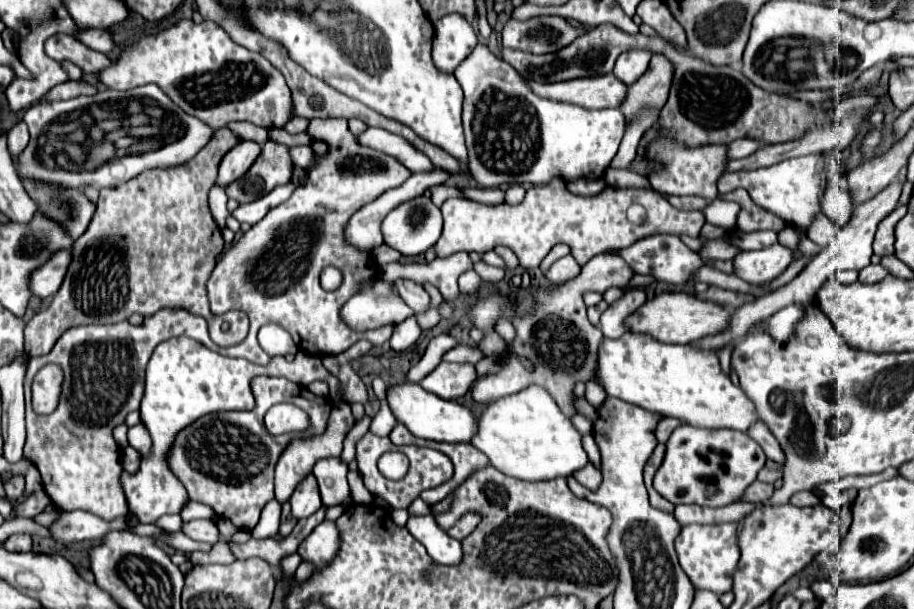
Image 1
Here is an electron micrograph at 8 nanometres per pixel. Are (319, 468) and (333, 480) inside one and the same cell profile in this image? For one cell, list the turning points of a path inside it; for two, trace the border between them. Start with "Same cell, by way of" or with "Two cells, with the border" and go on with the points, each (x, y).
Same cell, by way of (329, 474)

